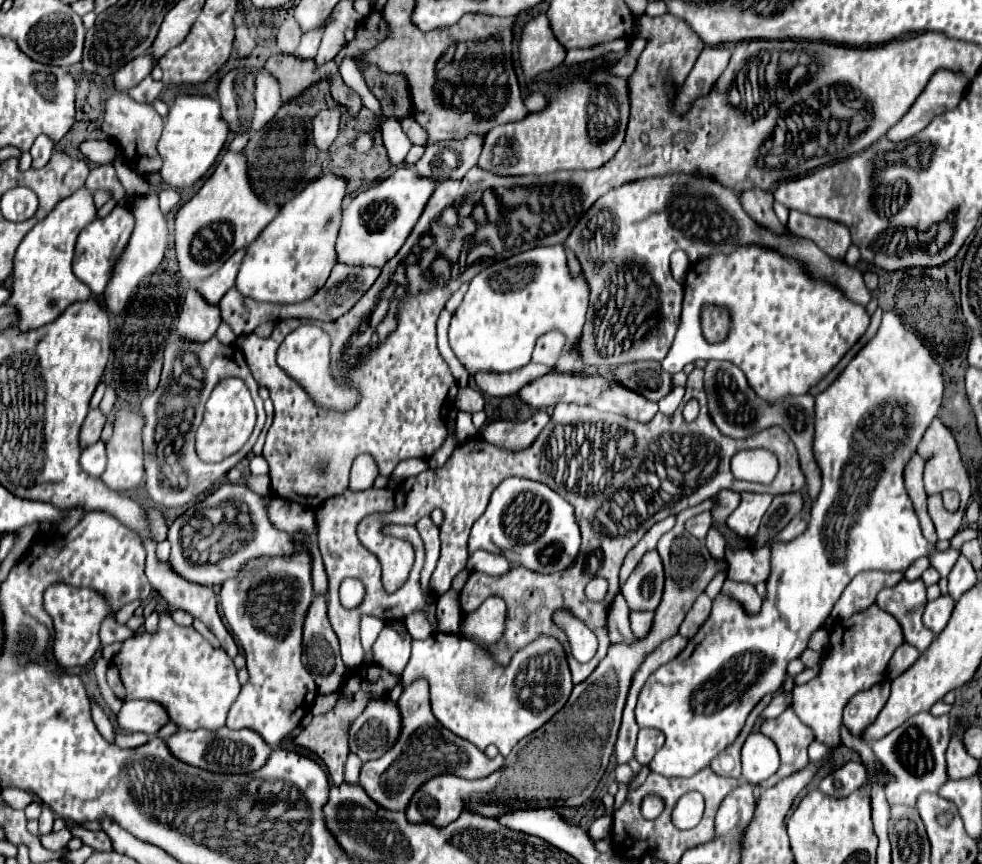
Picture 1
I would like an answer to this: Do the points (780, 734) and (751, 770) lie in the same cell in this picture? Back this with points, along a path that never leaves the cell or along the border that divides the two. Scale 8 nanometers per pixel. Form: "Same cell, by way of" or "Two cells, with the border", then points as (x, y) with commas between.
Two cells, with the border (757, 728), (766, 737), (770, 737), (774, 741), (781, 759), (778, 771), (769, 779), (761, 782), (760, 785)

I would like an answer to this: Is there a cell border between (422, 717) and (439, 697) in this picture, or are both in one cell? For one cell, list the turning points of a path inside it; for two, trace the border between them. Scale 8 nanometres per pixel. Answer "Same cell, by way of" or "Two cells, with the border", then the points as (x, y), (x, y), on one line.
Two cells, with the border (403, 689), (416, 681), (416, 679), (427, 679), (430, 686), (432, 713), (434, 713), (436, 719), (454, 735), (469, 741), (480, 751), (484, 752)

